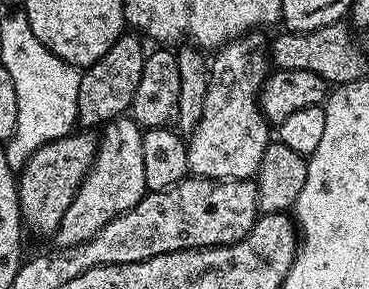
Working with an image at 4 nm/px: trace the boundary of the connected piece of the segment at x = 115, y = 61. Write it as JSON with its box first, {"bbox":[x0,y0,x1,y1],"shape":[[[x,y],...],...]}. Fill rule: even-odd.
{"bbox":[77,32,147,128],"shape":[[[124,32],[111,45],[109,52],[82,71],[77,92],[78,125],[83,128],[102,128],[115,118],[122,118],[130,111],[133,92],[141,80],[141,68],[145,68],[147,54],[140,39],[134,33]]]}

